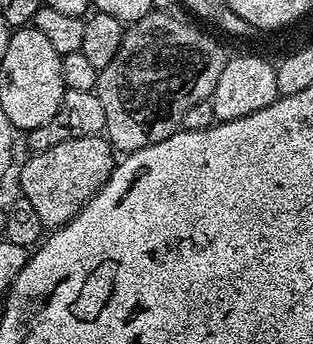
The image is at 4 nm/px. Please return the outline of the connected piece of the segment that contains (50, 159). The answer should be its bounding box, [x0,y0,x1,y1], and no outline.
[18,135,117,230]

